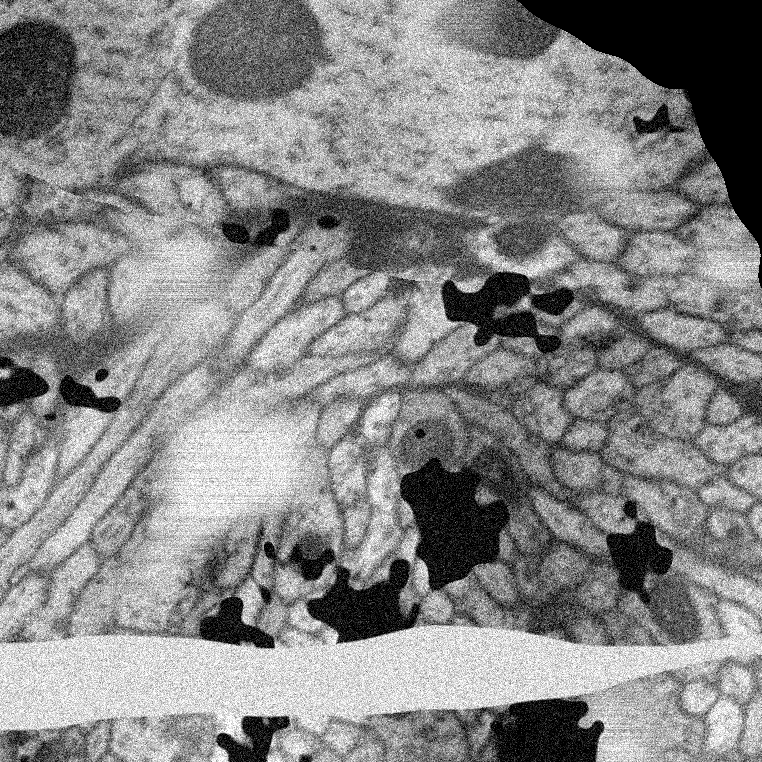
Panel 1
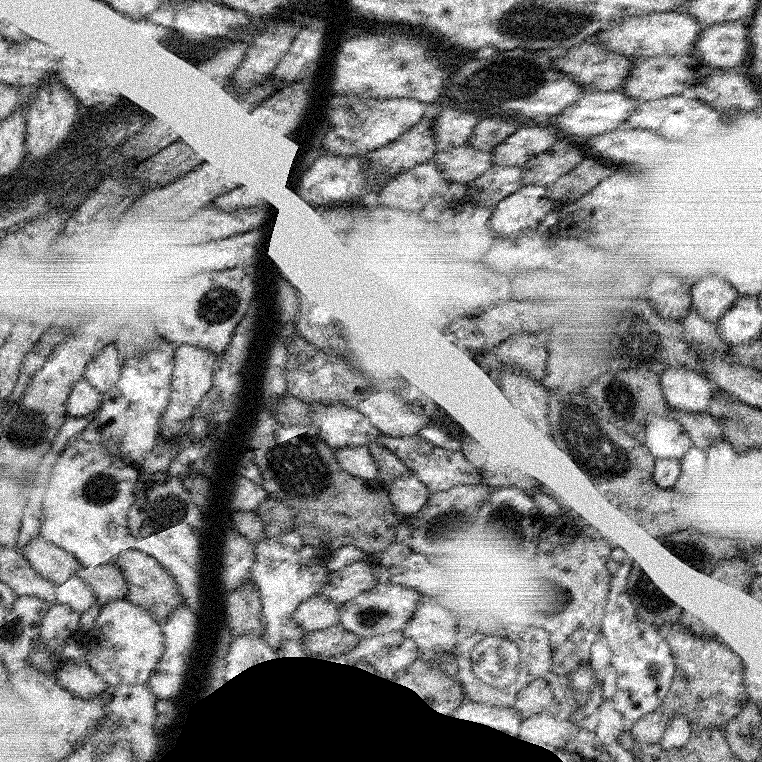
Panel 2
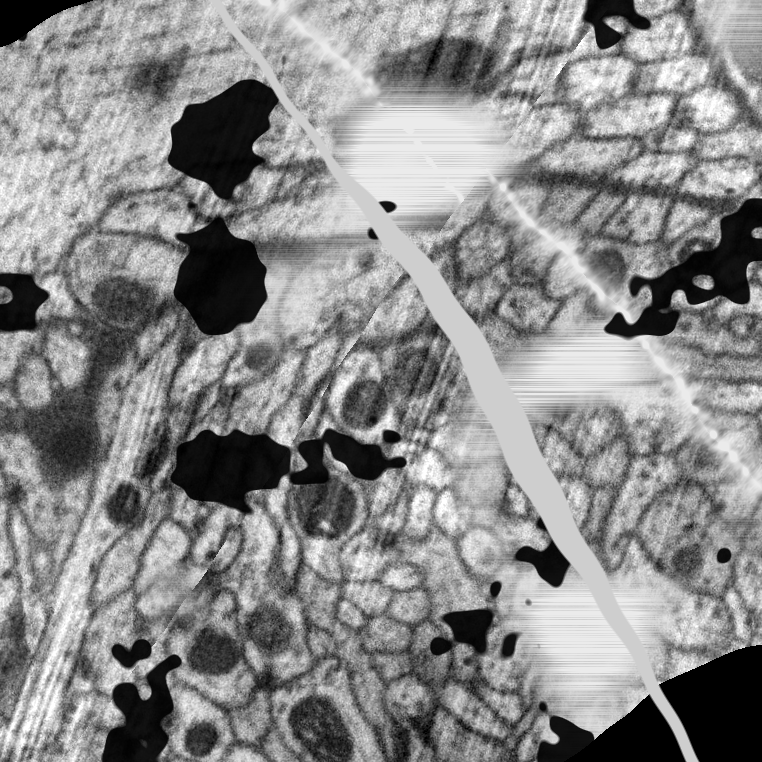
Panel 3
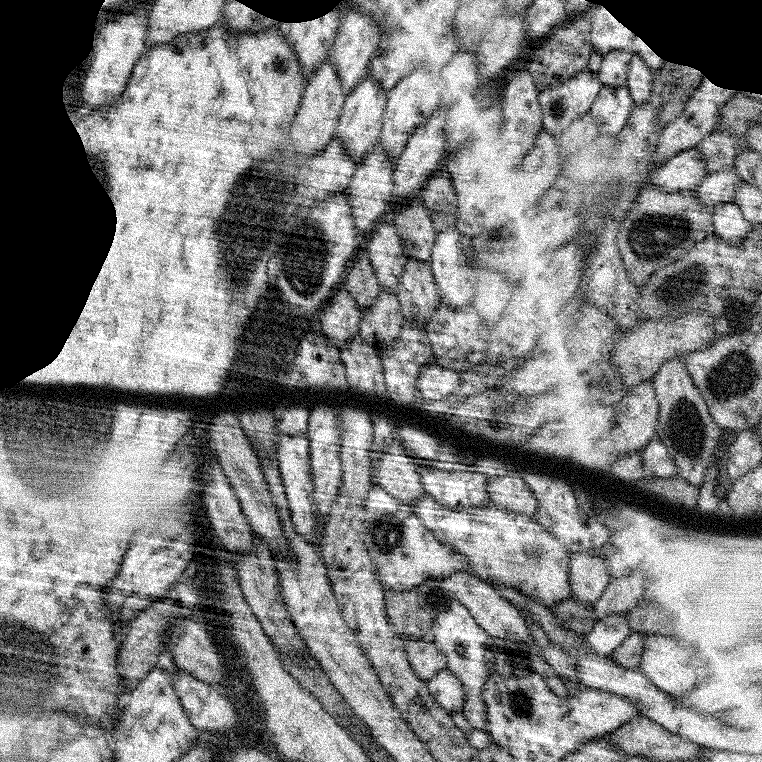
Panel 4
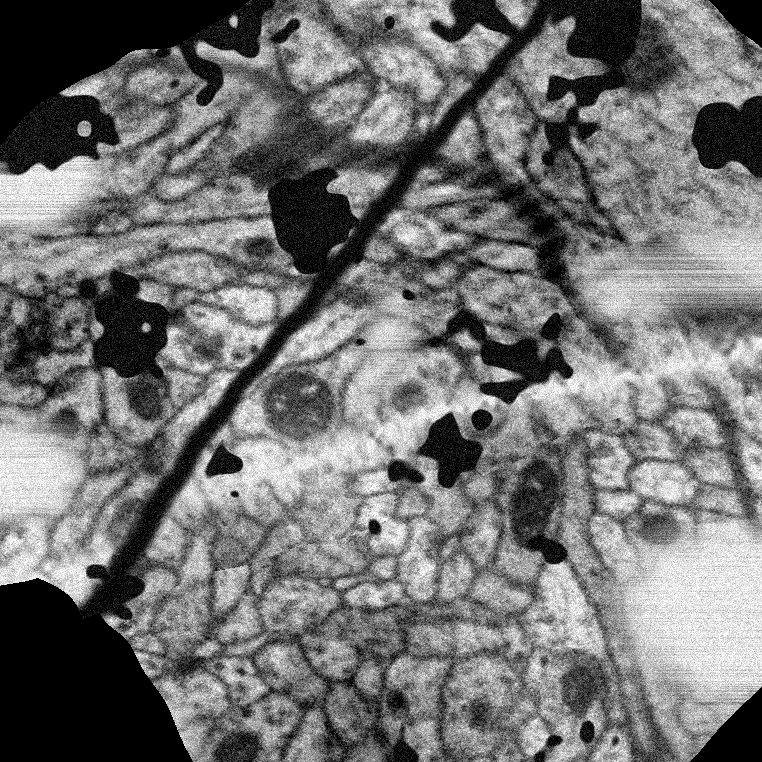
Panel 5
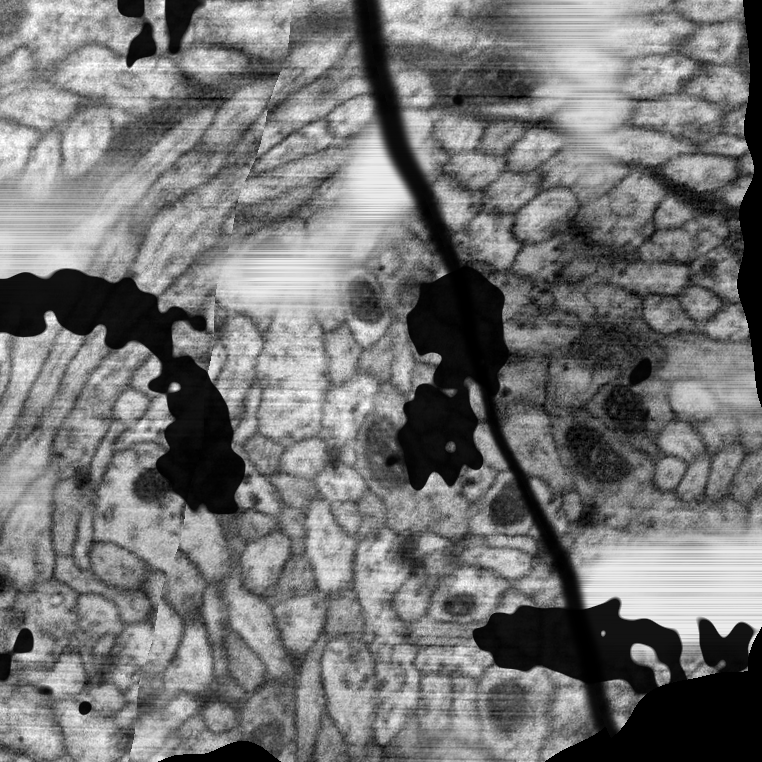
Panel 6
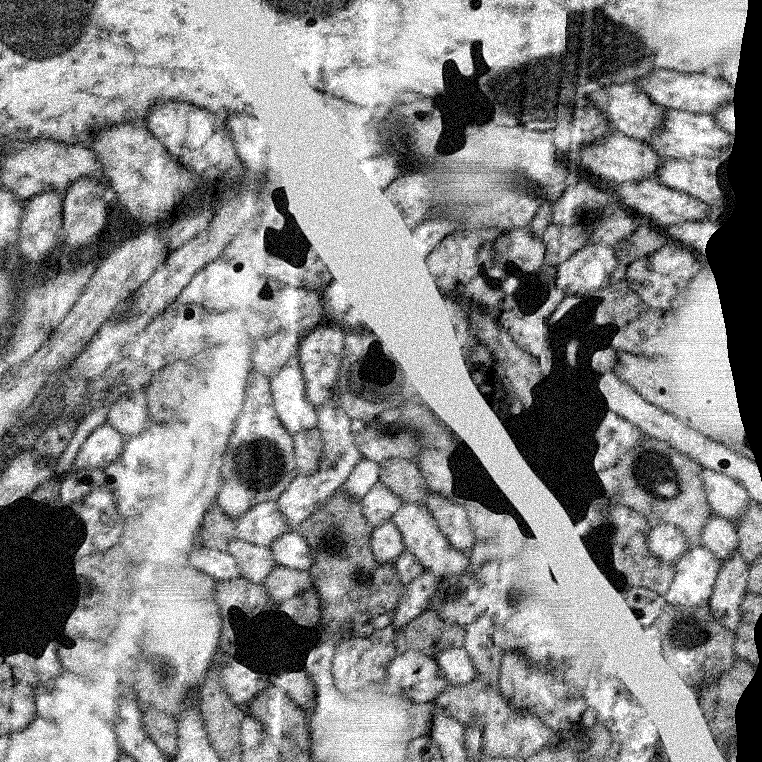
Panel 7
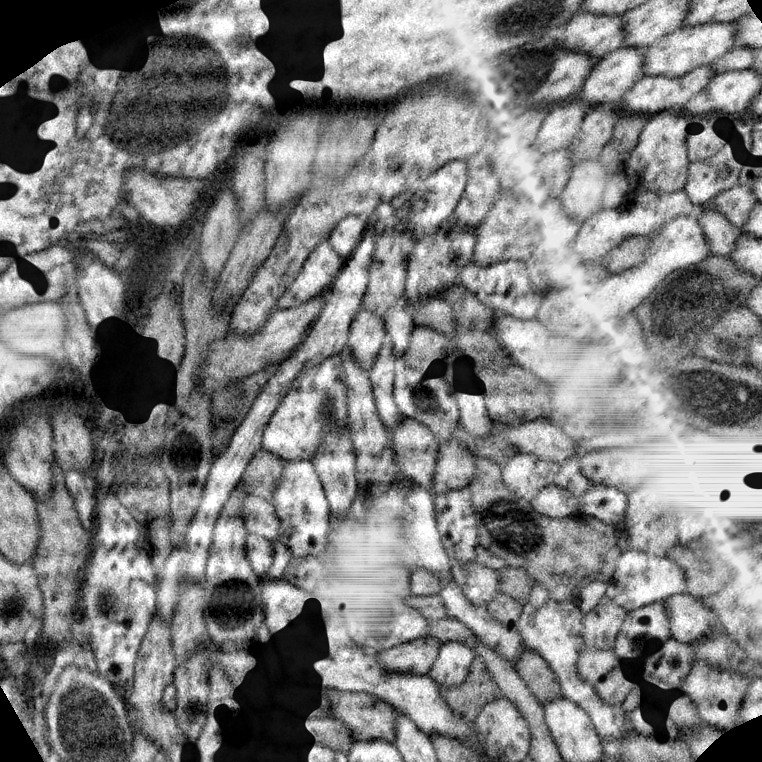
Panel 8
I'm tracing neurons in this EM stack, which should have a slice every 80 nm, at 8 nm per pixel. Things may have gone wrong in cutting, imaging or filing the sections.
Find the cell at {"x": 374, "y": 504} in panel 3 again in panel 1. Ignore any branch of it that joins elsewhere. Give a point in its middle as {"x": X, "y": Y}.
{"x": 357, "y": 517}

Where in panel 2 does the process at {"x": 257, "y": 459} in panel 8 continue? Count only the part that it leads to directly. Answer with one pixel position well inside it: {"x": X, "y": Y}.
{"x": 139, "y": 338}

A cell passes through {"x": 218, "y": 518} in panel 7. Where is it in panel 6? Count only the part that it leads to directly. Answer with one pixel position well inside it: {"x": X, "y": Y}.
{"x": 266, "y": 454}

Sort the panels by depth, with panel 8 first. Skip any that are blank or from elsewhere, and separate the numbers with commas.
8, 2, 6, 4, 1, 7, 5, 3

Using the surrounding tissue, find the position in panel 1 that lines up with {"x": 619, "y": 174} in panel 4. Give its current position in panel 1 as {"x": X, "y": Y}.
{"x": 714, "y": 552}

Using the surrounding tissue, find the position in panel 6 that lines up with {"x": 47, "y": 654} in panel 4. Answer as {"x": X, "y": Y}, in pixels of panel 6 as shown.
{"x": 18, "y": 27}

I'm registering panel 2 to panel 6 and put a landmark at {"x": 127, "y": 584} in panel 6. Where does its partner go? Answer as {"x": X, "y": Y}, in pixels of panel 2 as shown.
{"x": 112, "y": 566}

